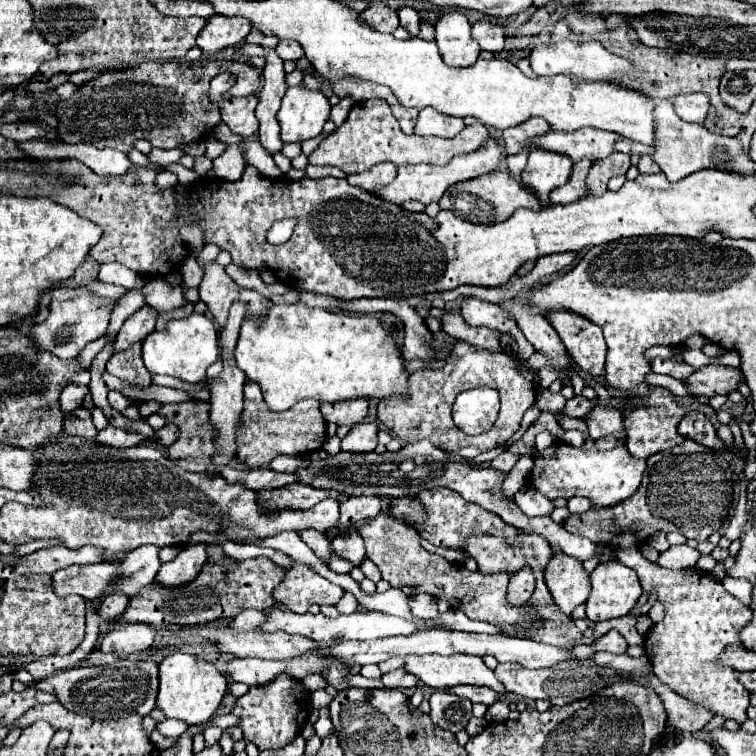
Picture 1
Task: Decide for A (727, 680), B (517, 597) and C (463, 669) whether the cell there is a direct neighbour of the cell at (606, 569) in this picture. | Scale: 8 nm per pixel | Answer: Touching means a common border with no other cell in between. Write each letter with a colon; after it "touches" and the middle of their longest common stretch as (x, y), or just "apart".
A: touches (634, 571)
B: apart
C: apart

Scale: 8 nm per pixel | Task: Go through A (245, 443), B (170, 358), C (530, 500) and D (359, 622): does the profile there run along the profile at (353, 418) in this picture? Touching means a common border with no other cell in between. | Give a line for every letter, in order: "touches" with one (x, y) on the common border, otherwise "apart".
A: touches (321, 414)
B: apart
C: apart
D: apart

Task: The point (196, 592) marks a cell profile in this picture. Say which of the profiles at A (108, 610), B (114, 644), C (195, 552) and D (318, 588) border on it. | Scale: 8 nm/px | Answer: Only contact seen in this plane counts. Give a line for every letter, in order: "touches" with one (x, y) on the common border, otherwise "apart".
A: touches (125, 610)
B: touches (135, 622)
C: touches (184, 583)
D: touches (277, 584)

